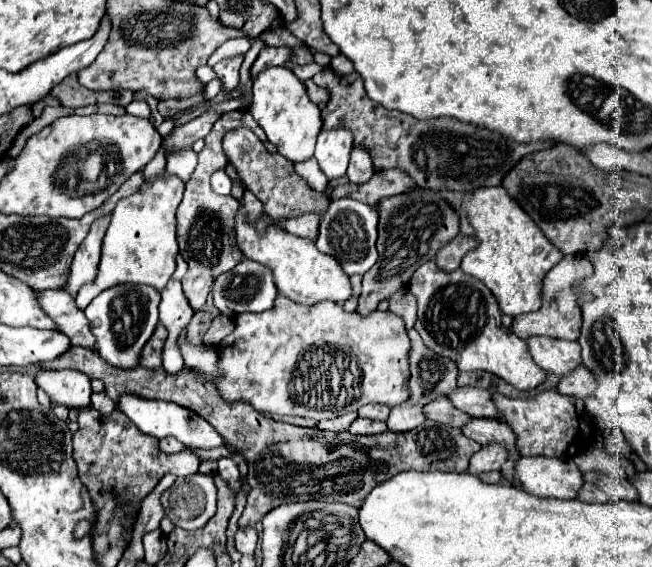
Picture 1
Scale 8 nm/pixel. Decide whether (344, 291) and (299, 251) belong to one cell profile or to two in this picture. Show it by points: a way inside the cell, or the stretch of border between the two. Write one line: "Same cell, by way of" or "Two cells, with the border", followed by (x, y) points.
Same cell, by way of (316, 289)

